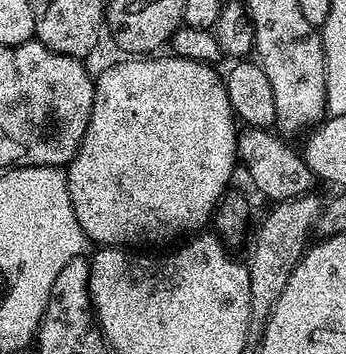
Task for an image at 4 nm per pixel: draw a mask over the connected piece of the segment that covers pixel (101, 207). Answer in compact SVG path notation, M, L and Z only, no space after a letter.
M162 53L157 57L126 57L123 58L123 63L114 63L102 76L97 76L96 82L94 84L94 105L92 107L92 117L88 123L88 129L84 135L84 141L80 145L78 150L78 156L73 159L71 163L68 164L68 170L66 171L66 180L68 181L68 193L72 197L72 209L76 213L76 221L80 221L80 229L86 234L87 240L91 244L101 245L102 247L126 247L127 245L142 245L138 243L166 243L169 239L181 240L183 237L189 236L191 233L198 233L203 230L202 227L211 222L212 216L215 209L218 207L218 200L226 194L228 188L231 186L230 178L234 175L234 163L239 162L238 158L238 133L239 128L234 127L236 124L236 116L232 105L228 101L228 93L226 92L226 85L221 74L217 75L214 72L215 68L209 63L201 63L200 60L190 60L185 59L182 56L173 55L171 53Z

